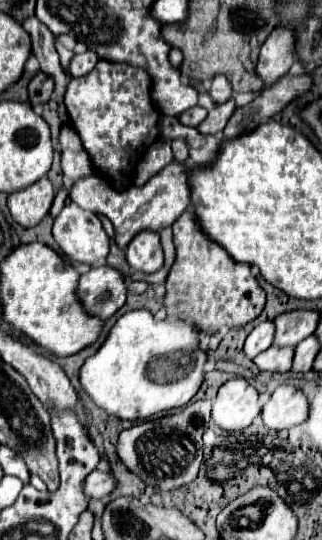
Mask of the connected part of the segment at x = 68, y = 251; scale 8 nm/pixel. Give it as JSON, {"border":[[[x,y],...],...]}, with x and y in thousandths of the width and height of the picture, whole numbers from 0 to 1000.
{"border":[[[211,376],[180,394],[161,435],[193,469],[230,487],[292,491],[304,480],[329,480],[342,465],[342,443],[311,406],[230,376]]]}

